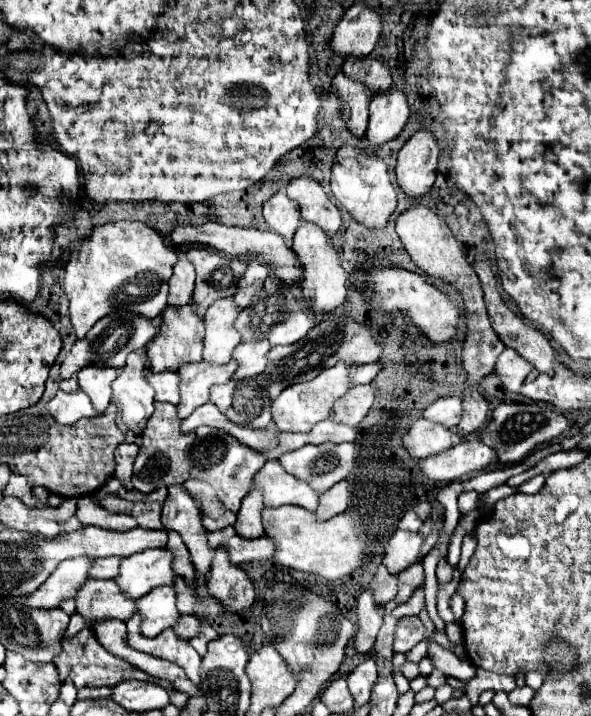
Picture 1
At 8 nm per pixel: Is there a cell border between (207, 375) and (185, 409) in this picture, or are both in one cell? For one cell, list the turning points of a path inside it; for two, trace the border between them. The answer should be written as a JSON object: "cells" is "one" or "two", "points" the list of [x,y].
{"cells":"one","points":[[195,393]]}

